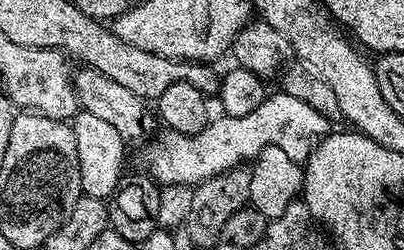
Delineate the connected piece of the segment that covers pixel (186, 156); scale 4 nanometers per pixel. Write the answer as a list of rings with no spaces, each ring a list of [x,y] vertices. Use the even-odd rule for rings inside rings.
[[[281,92],[266,96],[259,107],[246,116],[219,117],[215,117],[199,134],[184,136],[172,130],[165,135],[167,138],[156,139],[146,150],[149,177],[166,188],[170,185],[193,188],[233,166],[249,163],[269,146],[281,148],[292,160],[305,163],[332,130],[331,119],[320,116],[320,112],[304,104],[304,100],[296,100]]]

